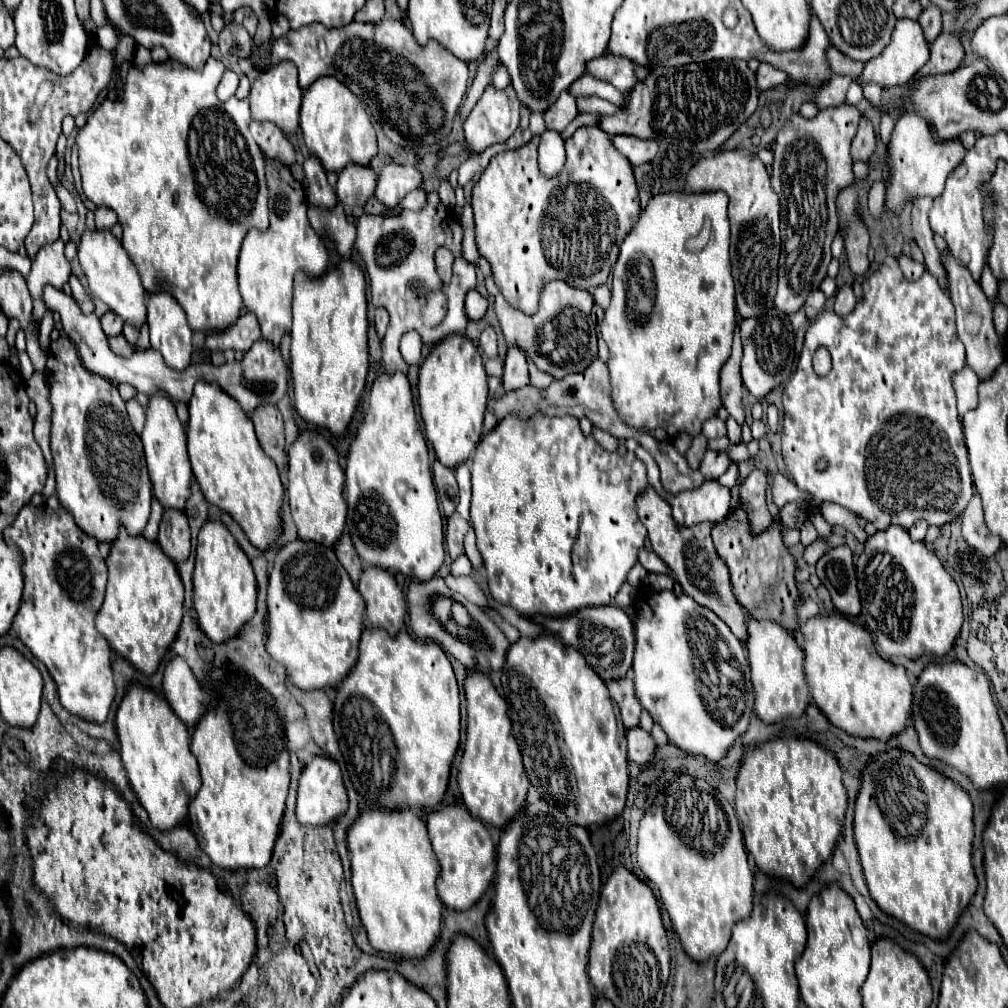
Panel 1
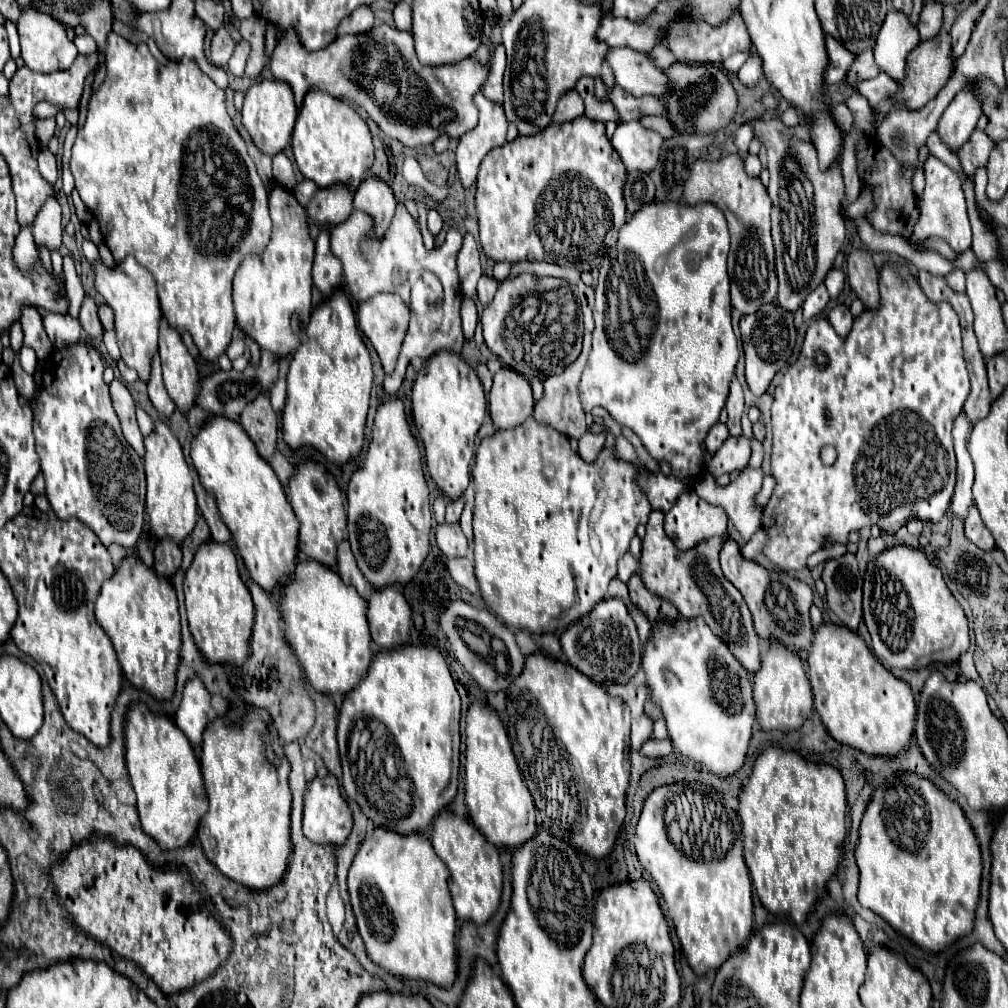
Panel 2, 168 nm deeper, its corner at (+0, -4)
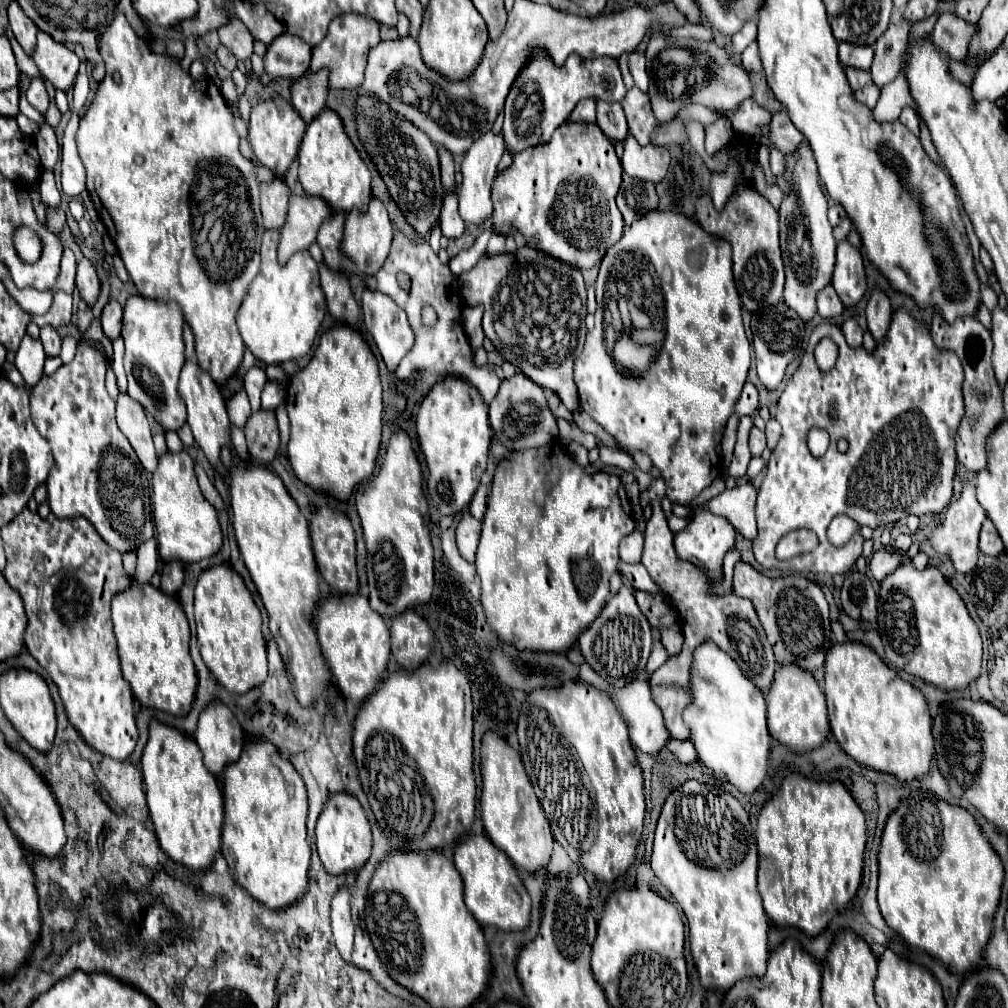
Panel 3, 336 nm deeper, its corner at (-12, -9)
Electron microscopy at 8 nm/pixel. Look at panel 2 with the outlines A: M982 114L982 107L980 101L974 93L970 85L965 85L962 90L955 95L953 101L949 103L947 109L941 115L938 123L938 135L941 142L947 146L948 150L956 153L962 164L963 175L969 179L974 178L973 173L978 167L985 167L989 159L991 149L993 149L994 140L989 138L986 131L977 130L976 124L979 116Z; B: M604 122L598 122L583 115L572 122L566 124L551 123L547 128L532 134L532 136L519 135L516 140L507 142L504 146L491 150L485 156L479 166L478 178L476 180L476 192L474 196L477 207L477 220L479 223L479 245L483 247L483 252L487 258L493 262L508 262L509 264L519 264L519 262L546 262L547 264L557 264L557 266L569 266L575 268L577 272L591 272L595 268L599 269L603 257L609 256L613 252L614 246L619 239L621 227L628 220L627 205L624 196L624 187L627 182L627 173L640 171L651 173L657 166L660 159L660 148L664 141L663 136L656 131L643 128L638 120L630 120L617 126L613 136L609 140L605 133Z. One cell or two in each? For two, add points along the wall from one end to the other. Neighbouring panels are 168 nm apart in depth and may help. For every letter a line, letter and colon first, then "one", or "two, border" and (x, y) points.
A: two, border (975, 128), (966, 142), (955, 152)
B: two, border (610, 140), (612, 147), (628, 171)

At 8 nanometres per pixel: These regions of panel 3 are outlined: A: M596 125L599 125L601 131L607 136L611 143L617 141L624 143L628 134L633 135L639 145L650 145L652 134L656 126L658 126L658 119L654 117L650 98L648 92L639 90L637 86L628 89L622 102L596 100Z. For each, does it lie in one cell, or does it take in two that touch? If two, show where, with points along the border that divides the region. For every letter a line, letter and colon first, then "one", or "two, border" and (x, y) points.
A: two, border (620, 102), (625, 118), (628, 133)

